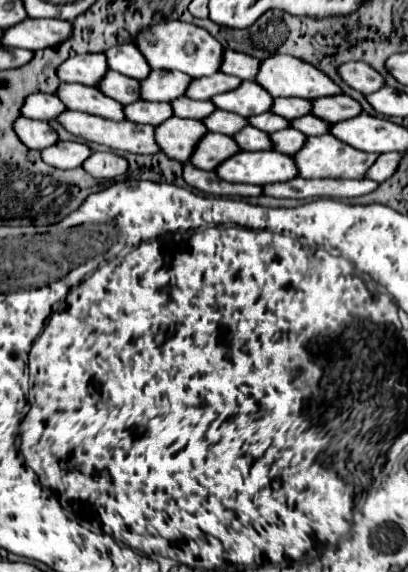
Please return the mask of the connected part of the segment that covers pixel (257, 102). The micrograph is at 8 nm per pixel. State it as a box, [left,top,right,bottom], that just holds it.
[210,80,272,116]

